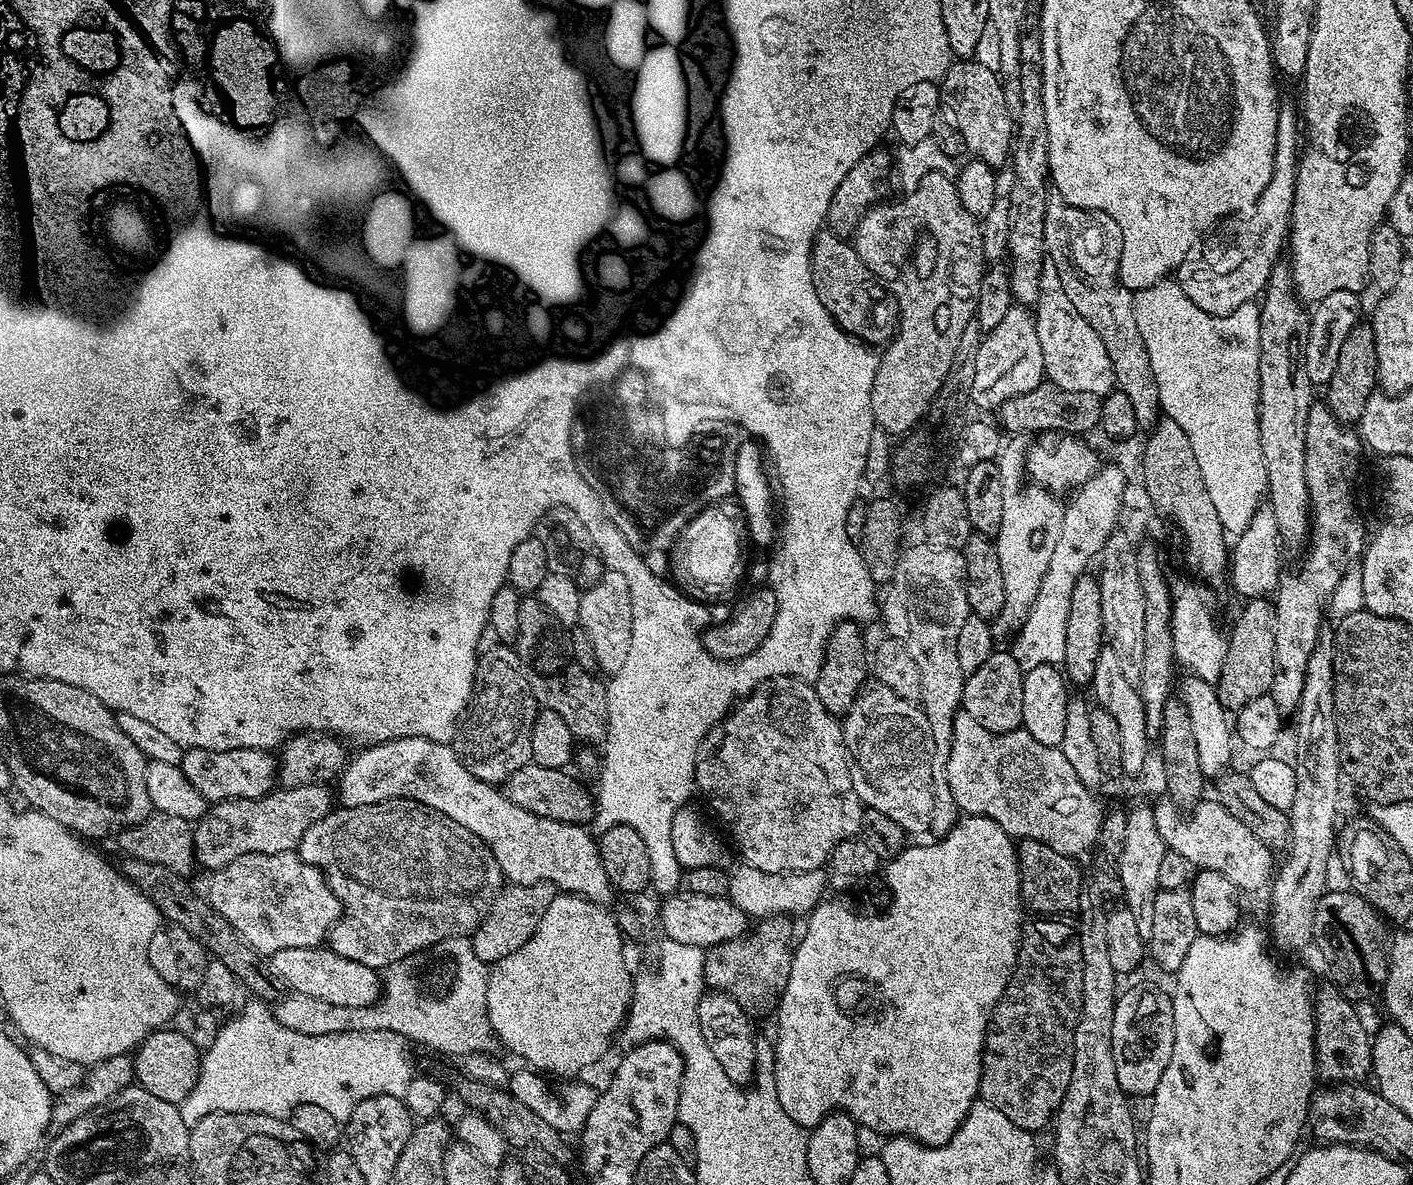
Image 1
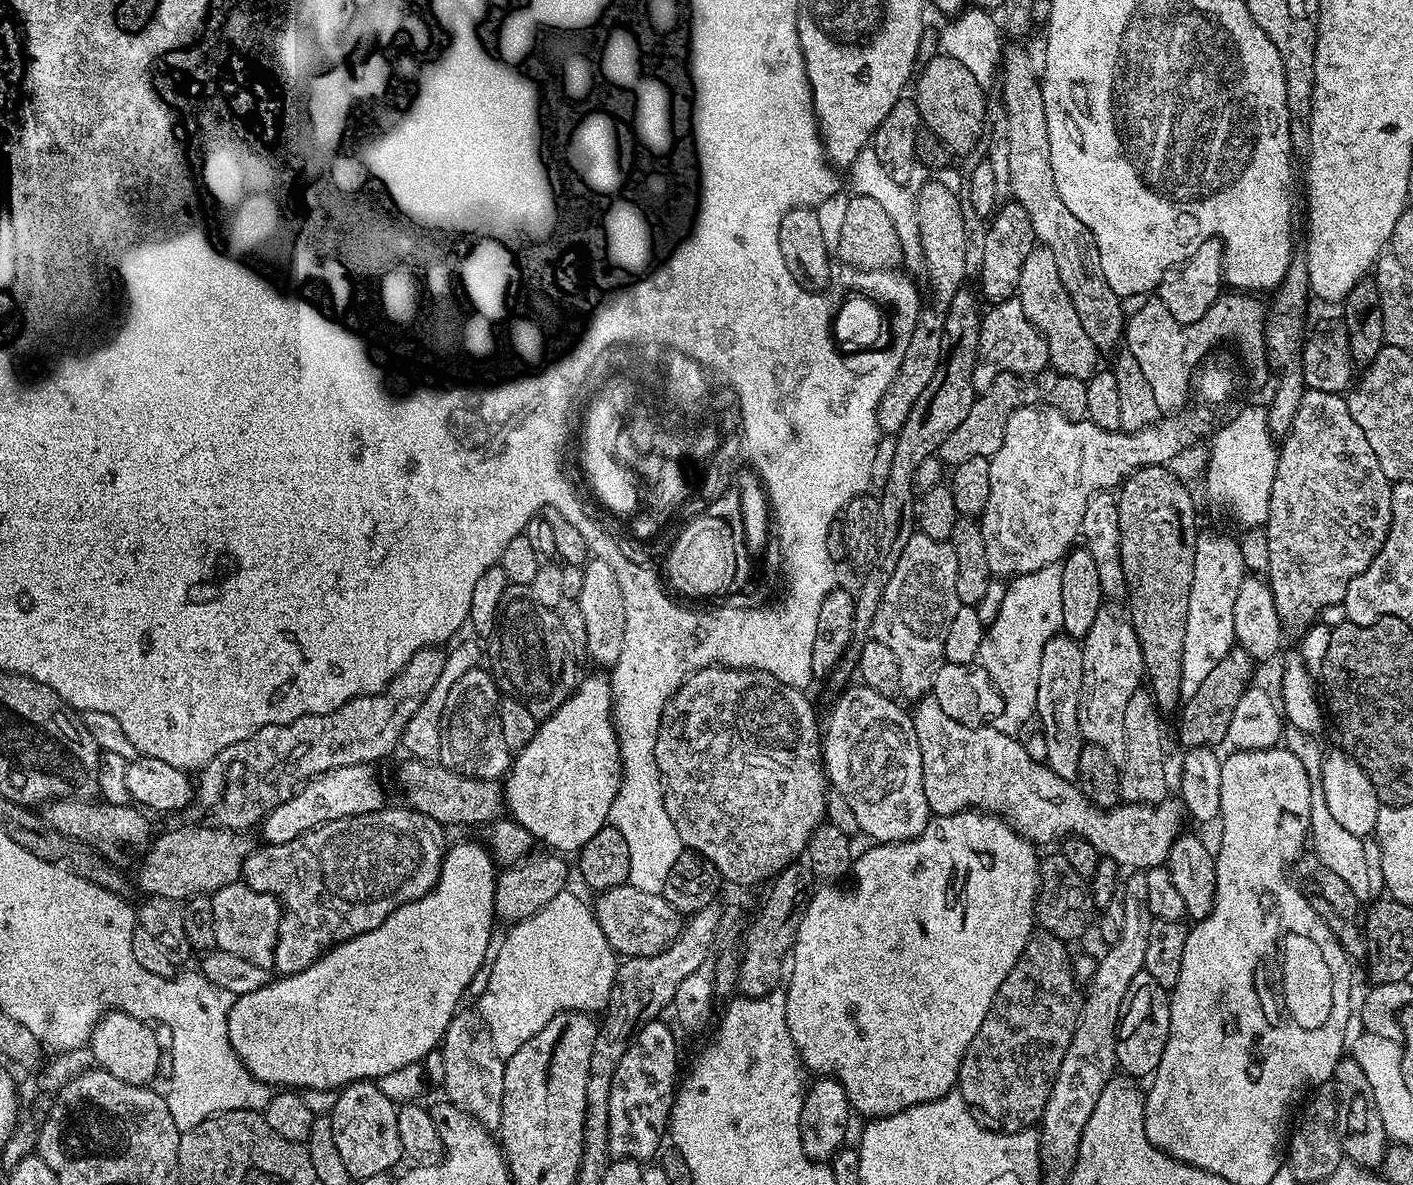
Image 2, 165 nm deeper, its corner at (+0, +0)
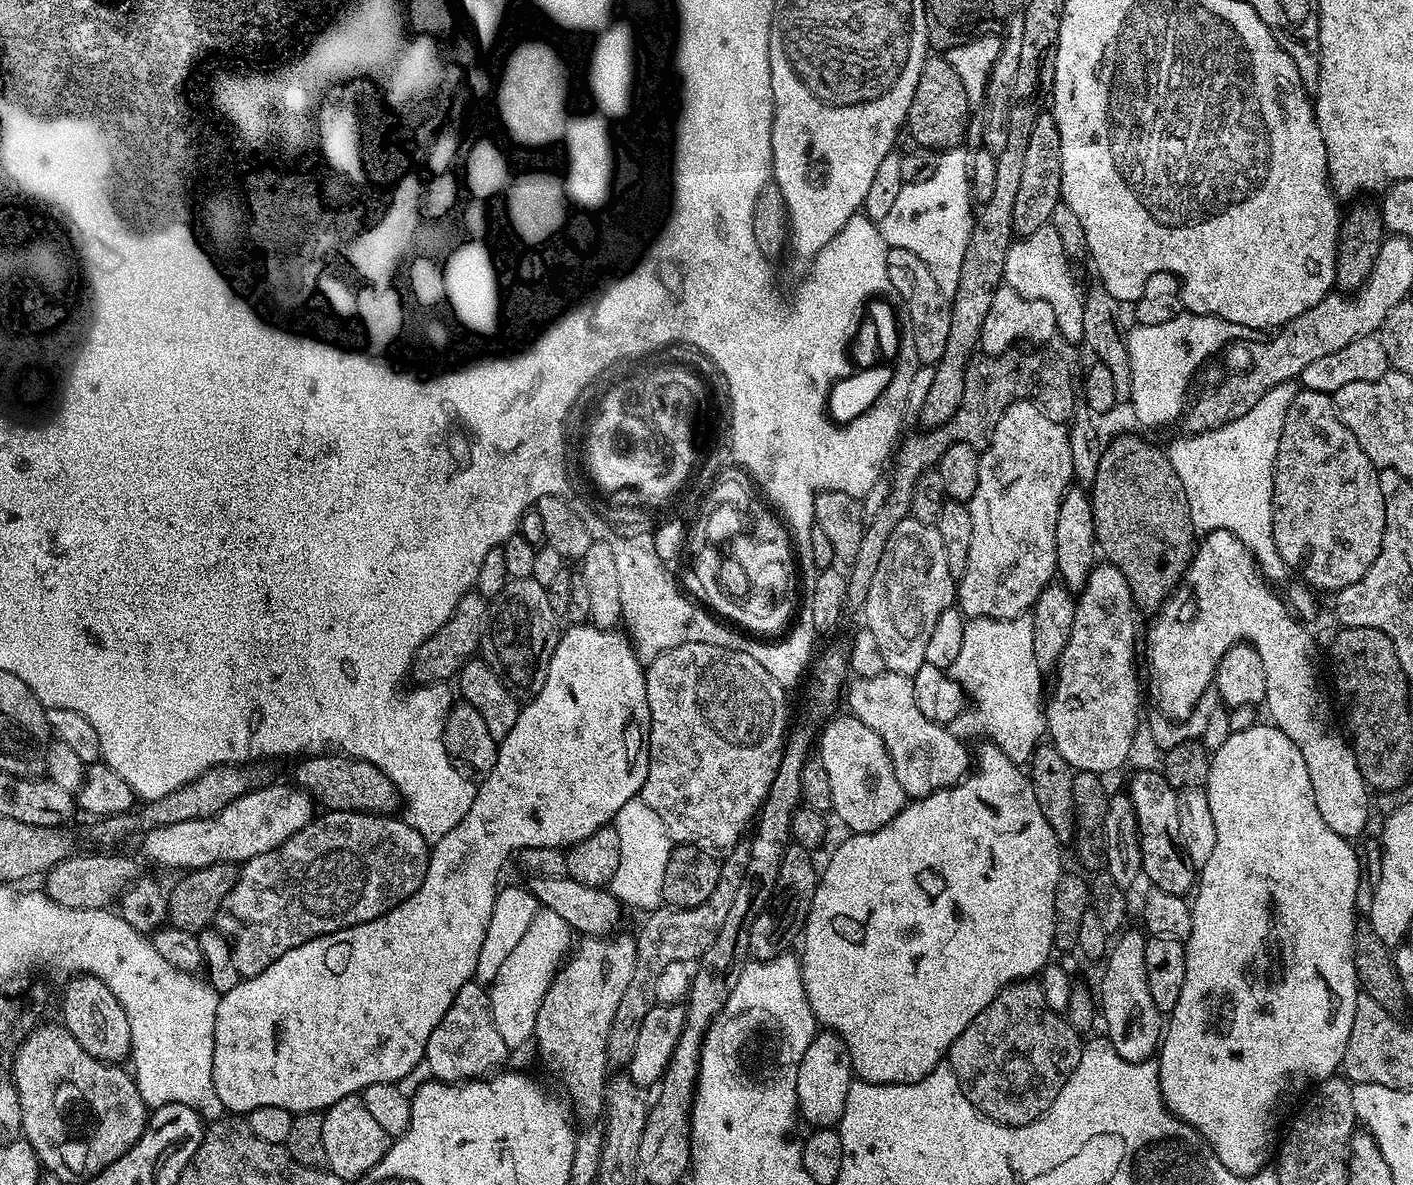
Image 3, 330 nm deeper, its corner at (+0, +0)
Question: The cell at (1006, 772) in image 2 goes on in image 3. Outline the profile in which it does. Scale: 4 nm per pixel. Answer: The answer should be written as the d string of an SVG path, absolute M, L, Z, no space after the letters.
M885 670L874 678L853 679L846 688L846 704L847 700L847 711L866 722L866 726L882 738L905 797L928 796L931 792L957 784L968 775L970 748L968 752L957 733L926 718L926 714L918 710L918 702L914 702L912 677Z

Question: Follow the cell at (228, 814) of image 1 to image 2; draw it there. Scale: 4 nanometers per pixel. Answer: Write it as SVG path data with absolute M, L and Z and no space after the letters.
M200 827L204 828L176 828L161 836L159 833L153 839L136 872L136 880L144 894L187 902L194 896L209 895L241 879L244 859L254 851L254 843L248 837L251 835L230 828Z

